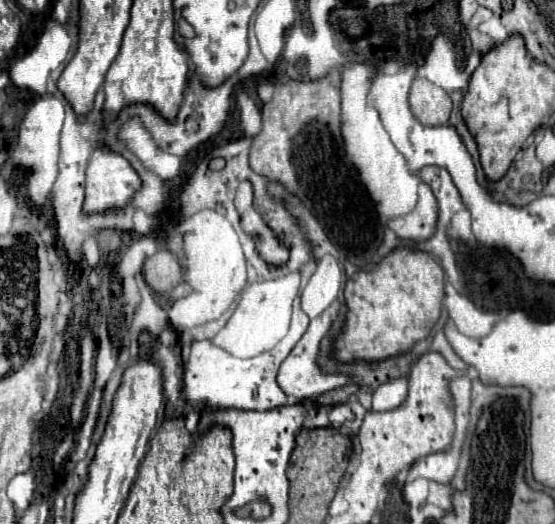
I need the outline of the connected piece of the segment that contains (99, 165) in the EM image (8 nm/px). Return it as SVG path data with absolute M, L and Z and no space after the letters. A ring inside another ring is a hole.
M100 145L92 151L88 169L86 169L86 199L84 199L84 215L90 213L108 213L108 211L120 211L126 205L130 205L134 193L142 187L142 179L136 173L136 169L124 159L120 153L110 151L106 145Z

